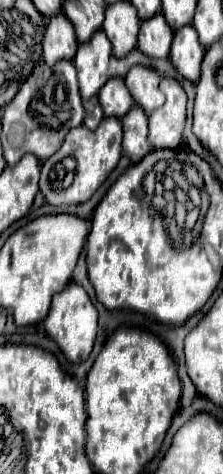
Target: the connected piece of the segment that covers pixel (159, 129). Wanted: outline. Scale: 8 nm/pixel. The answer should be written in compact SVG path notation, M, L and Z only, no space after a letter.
M161 78L159 90L165 94L165 104L149 116L149 142L155 150L177 150L183 142L181 134L187 120L187 96L173 78Z

